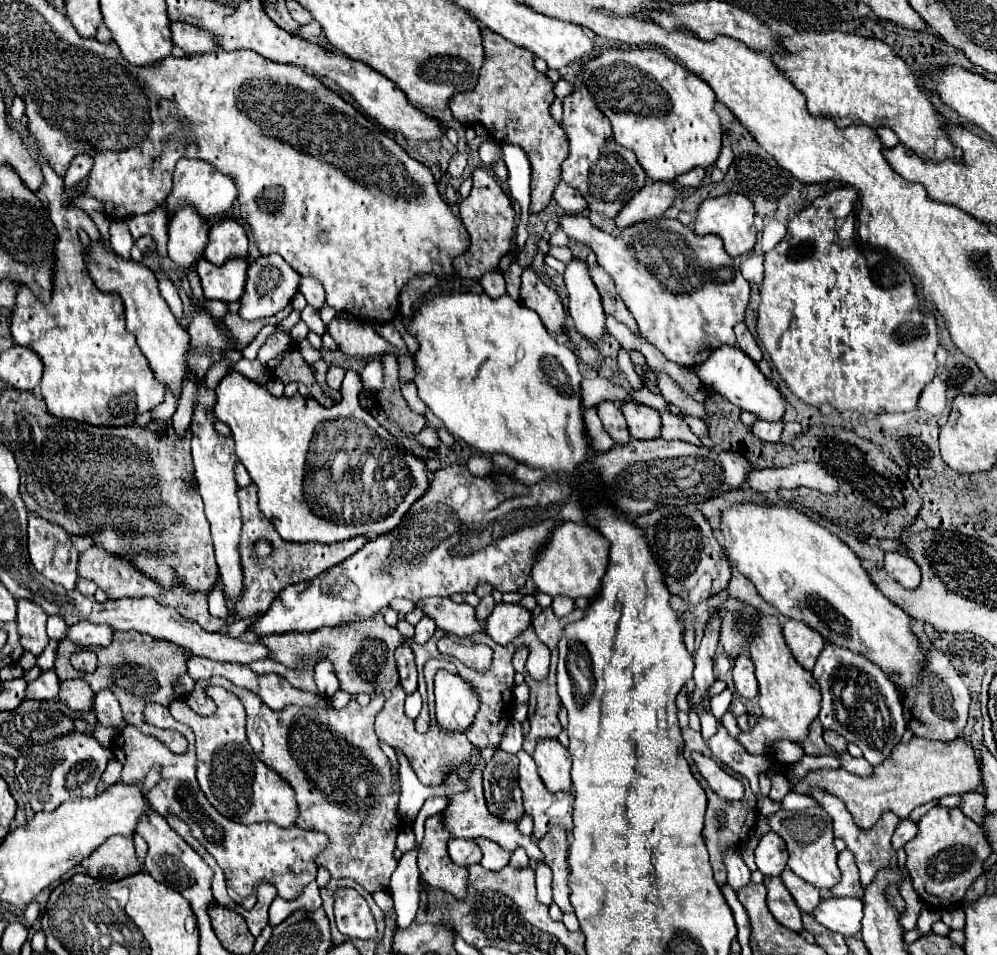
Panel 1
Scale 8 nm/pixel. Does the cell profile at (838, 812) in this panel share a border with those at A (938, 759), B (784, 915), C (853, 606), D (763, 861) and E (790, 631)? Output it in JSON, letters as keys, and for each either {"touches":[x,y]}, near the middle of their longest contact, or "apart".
{"A":{"touches":[849,811]},"B":"apart","C":"apart","D":"apart","E":"apart"}

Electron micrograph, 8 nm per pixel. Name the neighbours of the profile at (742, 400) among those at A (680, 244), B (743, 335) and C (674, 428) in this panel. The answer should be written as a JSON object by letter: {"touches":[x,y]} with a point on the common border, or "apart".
{"A":{"touches":[712,353]},"B":{"touches":[747,354]},"C":"apart"}

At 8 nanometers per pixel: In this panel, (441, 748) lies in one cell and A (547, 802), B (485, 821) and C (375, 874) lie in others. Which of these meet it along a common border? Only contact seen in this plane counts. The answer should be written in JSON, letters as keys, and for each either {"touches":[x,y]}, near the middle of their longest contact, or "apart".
{"A":"apart","B":{"touches":[458,762]},"C":{"touches":[374,722]}}

